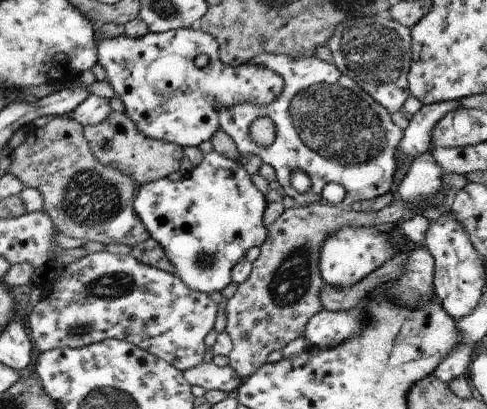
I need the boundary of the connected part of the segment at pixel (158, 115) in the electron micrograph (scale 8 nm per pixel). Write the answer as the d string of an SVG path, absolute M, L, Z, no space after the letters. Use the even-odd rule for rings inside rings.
M196 26L158 33L148 32L136 39L124 34L110 39L96 35L95 48L97 63L105 71L104 81L112 87L114 96L120 99L126 117L136 125L136 129L148 139L175 143L183 148L197 147L200 143L208 141L219 129L218 107L232 107L236 103L250 103L260 107L272 103L282 91L282 78L262 65L224 65L218 57L218 45L214 37ZM200 54L206 55L207 62L204 67L197 68L193 61Z

